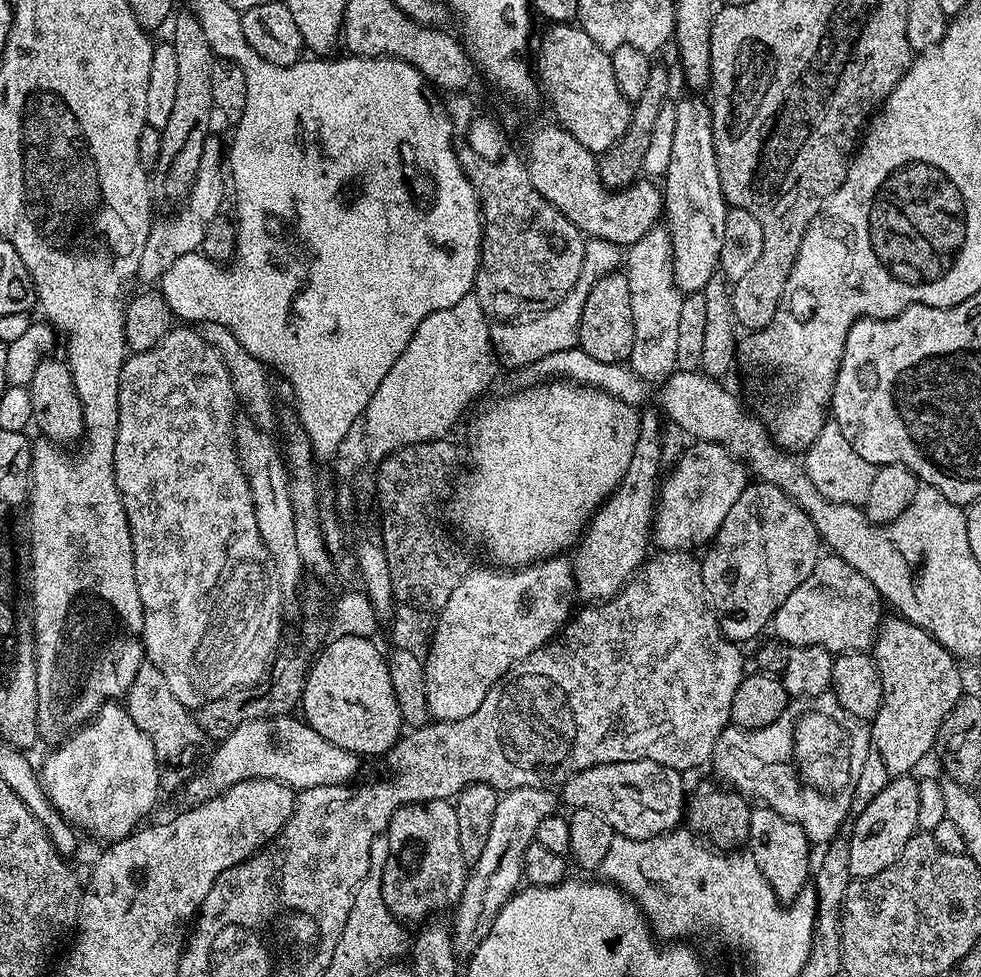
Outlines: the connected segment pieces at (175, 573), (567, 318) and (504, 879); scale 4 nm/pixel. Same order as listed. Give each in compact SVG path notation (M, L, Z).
M173 326L162 338L162 342L158 342L158 346L142 352L132 352L122 366L122 378L118 386L118 438L114 442L114 470L134 546L134 578L138 582L138 594L142 598L144 611L144 650L151 664L162 670L162 678L166 678L174 698L178 698L178 702L182 702L182 706L190 710L198 709L206 702L214 702L235 688L259 685L269 675L270 665L278 652L276 647L280 644L280 587L272 569L272 558L262 542L262 534L258 534L258 518L255 517L252 491L236 453L236 406L238 407L238 397L232 388L232 376L226 370L223 357L217 354L214 346L200 337L195 327Z
M595 238L585 239L578 280L574 282L574 286L570 286L569 292L562 299L545 307L544 309L548 309L541 316L532 316L529 320L498 320L489 325L491 346L497 363L503 369L506 367L522 370L550 354L568 352L577 347L580 343L582 306L586 306L586 298L590 298L590 290L594 290L594 282L617 271L621 264L621 245Z
M515 788L497 799L486 846L482 846L475 860L471 861L460 900L451 913L452 946L457 957L464 958L475 952L482 938L490 934L494 918L498 918L502 906L506 906L508 899L515 896L521 887L526 850L534 843L542 818L557 811L558 796L552 792L555 791L548 788Z

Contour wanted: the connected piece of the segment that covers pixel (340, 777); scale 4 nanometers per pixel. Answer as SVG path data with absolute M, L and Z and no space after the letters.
M285 714L273 716L271 720L242 722L234 734L215 745L216 753L209 758L208 765L187 781L189 801L209 800L243 780L276 780L293 790L352 784L360 772L361 757L342 750L342 746L334 746L334 742L326 742L318 730L294 717Z

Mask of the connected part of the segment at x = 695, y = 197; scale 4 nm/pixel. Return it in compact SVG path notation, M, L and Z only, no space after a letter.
M692 94L689 100L675 101L674 146L670 153L670 166L662 177L663 215L666 217L666 227L672 239L672 281L684 294L703 292L706 282L710 282L710 278L717 275L726 214L730 207L724 198L722 182L718 174L712 133L712 110L707 99L699 100L696 96L699 95Z

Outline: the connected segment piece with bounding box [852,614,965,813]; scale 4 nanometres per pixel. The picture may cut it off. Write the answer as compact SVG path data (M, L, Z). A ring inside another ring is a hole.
M899 614L881 623L870 649L882 682L882 706L870 721L866 766L854 790L852 812L866 810L881 790L900 776L907 776L912 767L936 747L936 735L950 710L965 691L960 677L961 665L929 632L914 626Z

